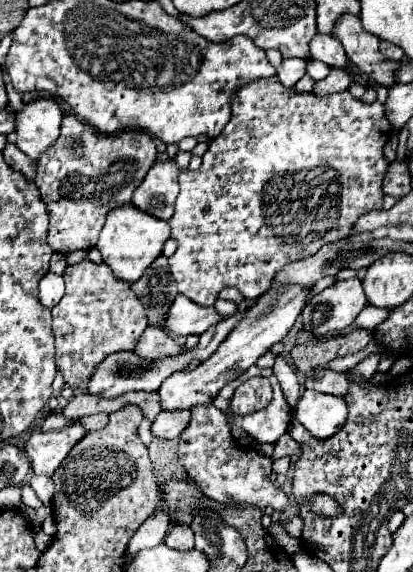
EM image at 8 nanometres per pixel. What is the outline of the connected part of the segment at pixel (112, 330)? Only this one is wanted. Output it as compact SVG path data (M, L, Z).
M84 259L76 265L70 265L64 271L64 281L66 281L66 295L52 309L52 333L56 339L56 365L70 387L86 391L90 377L94 375L100 361L104 361L104 357L116 351L134 351L136 341L148 327L148 321L146 321L144 307L140 305L140 299L132 293L130 285L116 279L112 269L104 263L96 265Z

